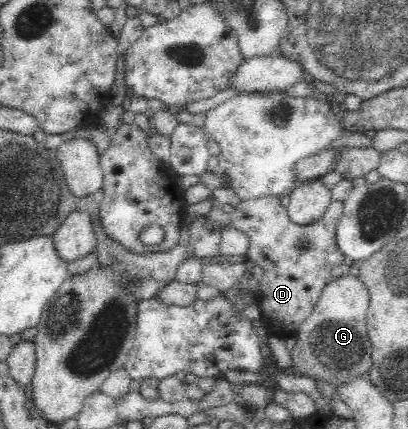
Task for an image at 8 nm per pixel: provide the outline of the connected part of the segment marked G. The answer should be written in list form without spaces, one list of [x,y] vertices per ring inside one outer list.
[[[343,274],[330,281],[295,333],[297,343],[290,351],[290,357],[299,374],[330,384],[343,384],[356,376],[369,378],[371,343],[365,325],[368,307],[369,290],[358,276]]]

